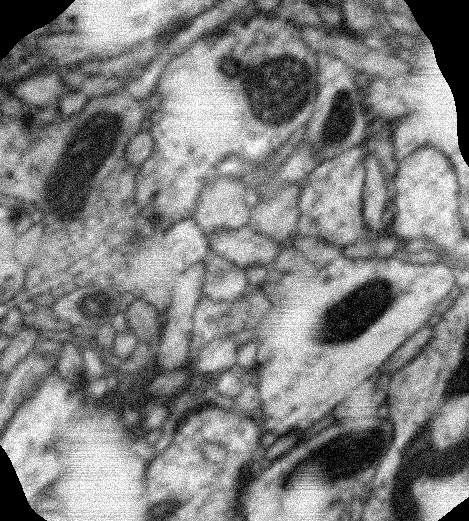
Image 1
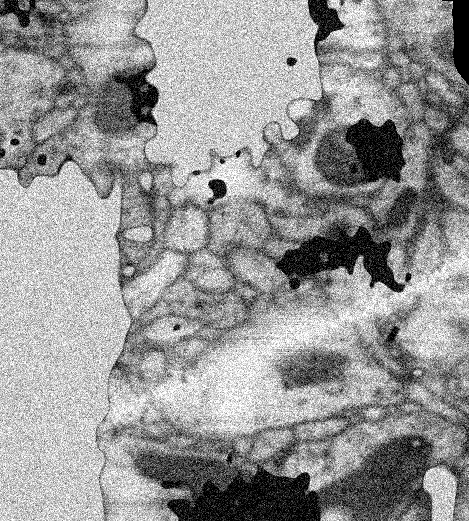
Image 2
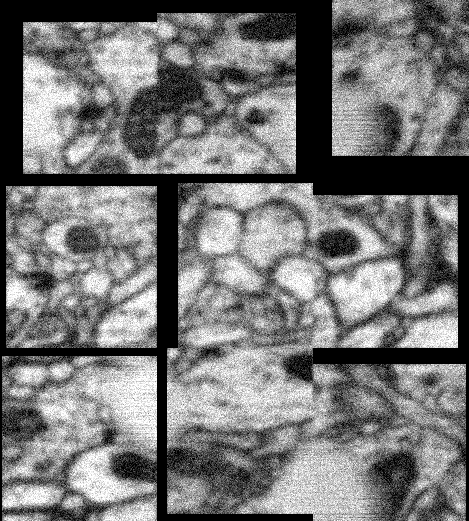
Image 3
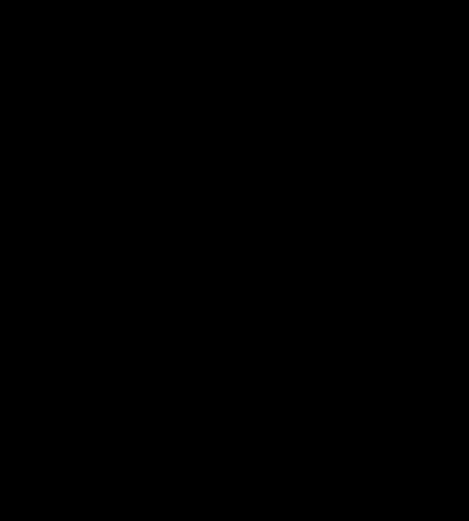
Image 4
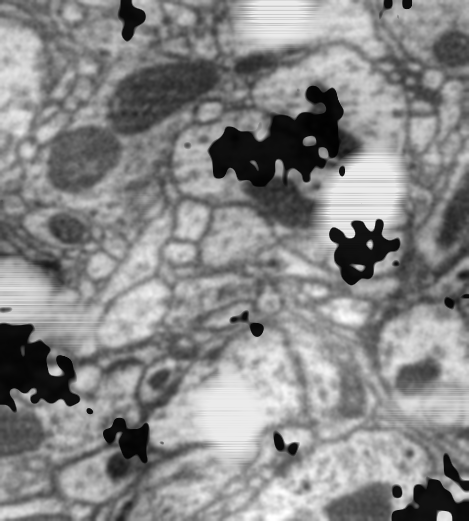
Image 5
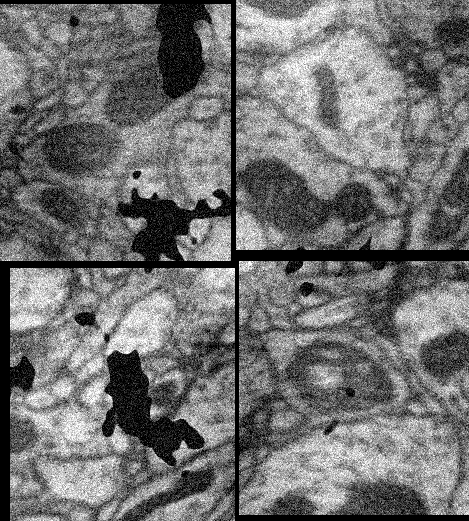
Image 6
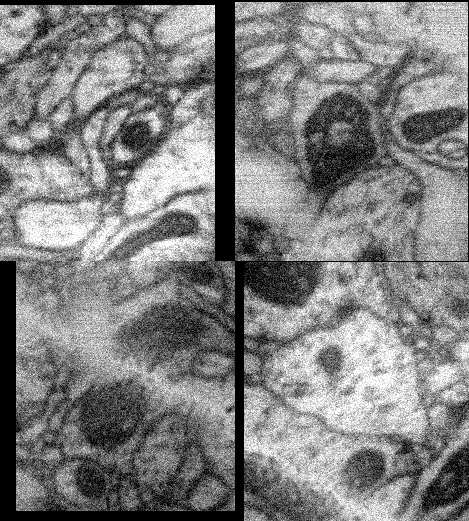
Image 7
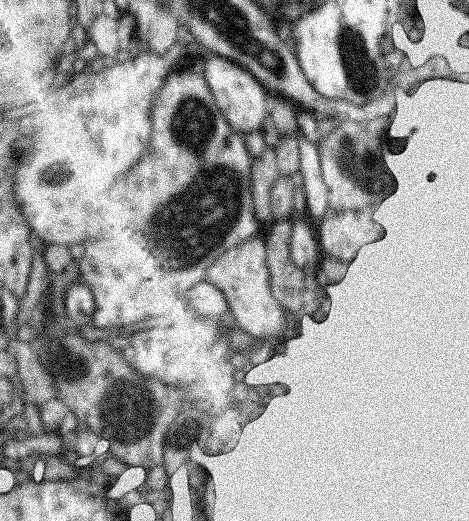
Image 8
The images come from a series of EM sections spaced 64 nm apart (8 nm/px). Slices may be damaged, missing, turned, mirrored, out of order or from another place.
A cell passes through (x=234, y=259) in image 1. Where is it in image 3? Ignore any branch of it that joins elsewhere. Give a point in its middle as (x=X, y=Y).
(x=307, y=282)

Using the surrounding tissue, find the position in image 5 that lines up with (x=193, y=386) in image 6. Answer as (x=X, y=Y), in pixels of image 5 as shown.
(x=189, y=375)

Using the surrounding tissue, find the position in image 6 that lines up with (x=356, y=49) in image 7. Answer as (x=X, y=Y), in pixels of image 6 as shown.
(x=331, y=289)

